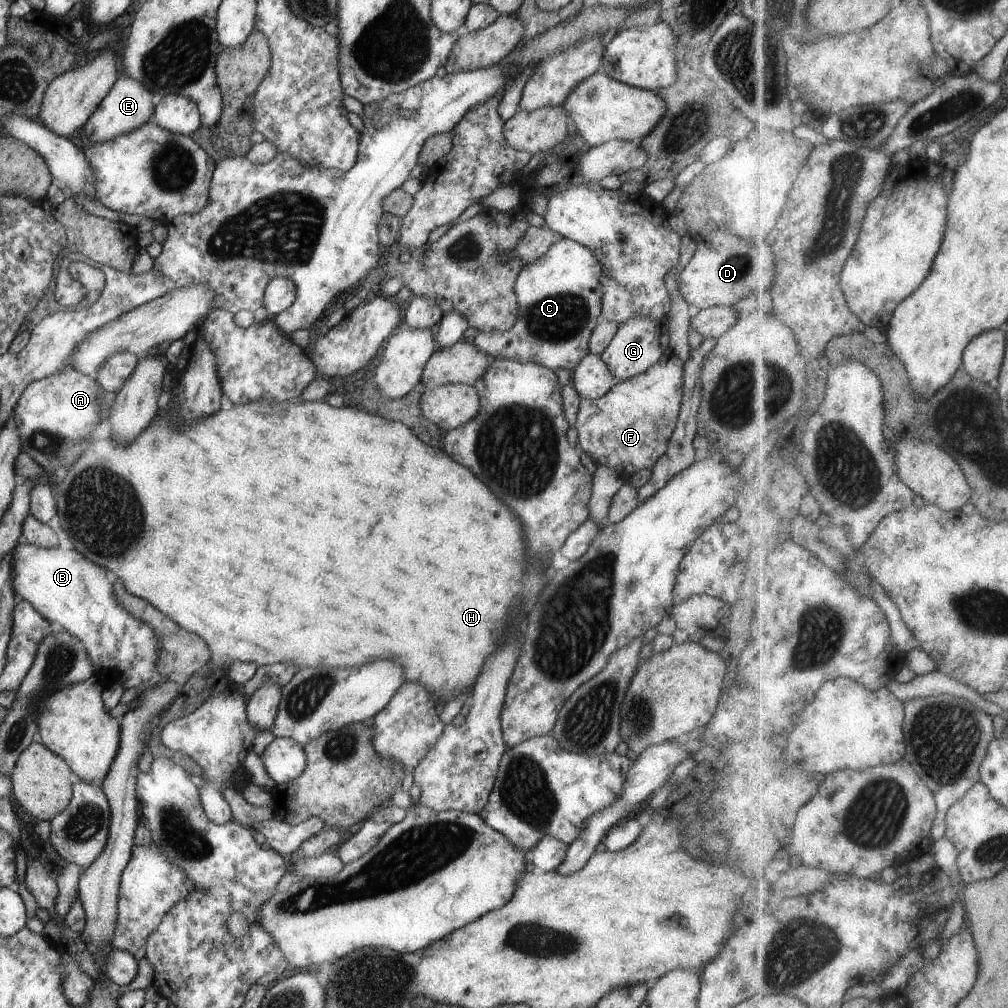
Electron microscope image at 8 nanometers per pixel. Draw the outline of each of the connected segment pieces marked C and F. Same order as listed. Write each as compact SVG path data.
M562 237L549 246L546 254L537 258L536 262L522 267L518 273L514 290L519 313L514 326L501 333L498 331L472 333L468 337L469 341L494 359L512 359L523 363L535 362L547 366L554 372L558 368L567 368L572 371L589 353L589 336L597 325L601 313L600 273L601 264L591 250L572 239Z
M668 353L643 373L625 381L616 381L604 396L596 400L581 399L576 422L572 425L578 432L581 451L589 454L598 465L609 466L625 479L642 468L651 470L667 451L669 438L677 423L683 397L683 363L679 356Z

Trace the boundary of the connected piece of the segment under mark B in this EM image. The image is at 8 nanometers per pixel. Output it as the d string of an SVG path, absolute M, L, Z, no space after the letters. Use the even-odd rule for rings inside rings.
M19 542L13 550L12 584L18 599L29 602L46 620L73 634L88 651L95 664L95 674L104 689L114 682L122 680L124 689L136 689L138 692L154 688L167 678L156 670L159 646L155 632L145 622L131 615L114 596L113 587L120 584L119 578L104 567L94 564L74 549L63 550L60 547L47 549L26 542Z

